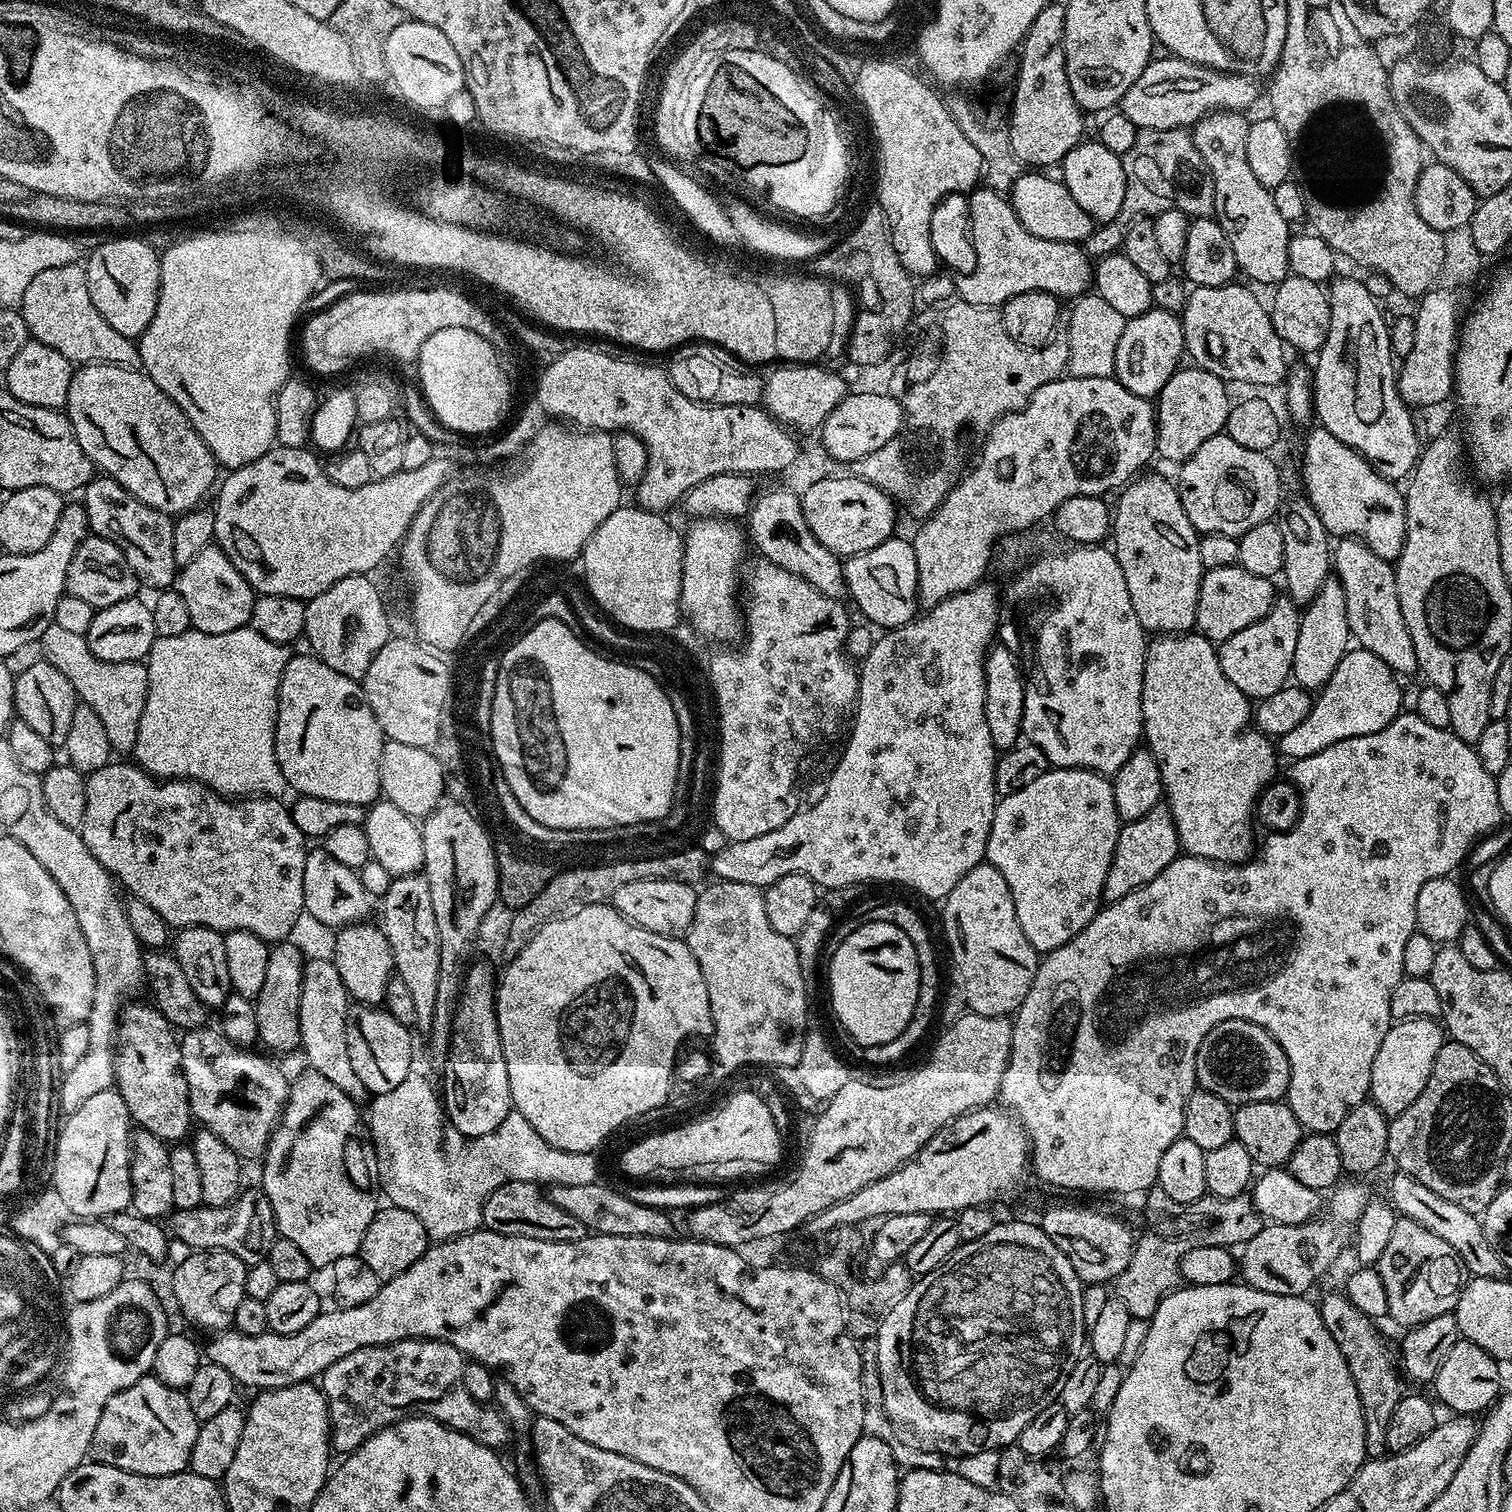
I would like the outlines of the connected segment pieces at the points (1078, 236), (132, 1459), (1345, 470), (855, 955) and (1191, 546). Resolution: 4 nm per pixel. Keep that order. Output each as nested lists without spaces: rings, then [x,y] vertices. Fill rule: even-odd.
[[[1040,170],[1021,171],[1010,189],[1014,214],[1018,214],[1018,222],[1022,222],[1022,226],[1038,238],[1080,244],[1091,234],[1094,221],[1086,210],[1082,210],[1082,206],[1078,206],[1078,202],[1074,202],[1074,194],[1070,194],[1063,179],[1056,177],[1055,180],[1048,175],[1052,174]]]
[[[149,1374],[106,1402],[94,1430],[91,1455],[101,1464],[143,1476],[178,1474],[188,1468],[200,1426],[187,1395]]]
[[[1316,426],[1304,440],[1304,453],[1300,456],[1300,476],[1304,479],[1303,495],[1318,510],[1318,518],[1322,518],[1322,526],[1326,526],[1329,537],[1351,538],[1361,540],[1378,558],[1395,562],[1402,554],[1402,546],[1406,542],[1406,506],[1404,492],[1393,481],[1378,474],[1375,464],[1370,463],[1358,450],[1346,446],[1346,442],[1338,442],[1334,434],[1325,428]]]
[[[877,920],[860,923],[854,931],[847,933],[843,939],[844,941],[833,950],[832,961],[828,964],[828,992],[832,995],[832,1012],[836,1015],[837,1022],[857,1040],[857,1045],[860,1048],[894,1042],[894,1038],[898,1038],[898,1034],[902,1034],[902,1030],[906,1030],[906,1026],[916,1009],[918,994],[920,993],[920,963],[916,957],[914,946],[910,942],[910,938],[906,938],[906,934],[902,934],[902,930],[898,930],[898,926],[894,926],[890,922],[878,922]]]
[[[1137,475],[1119,493],[1120,501],[1114,504],[1110,540],[1116,543],[1114,551],[1122,566],[1122,575],[1126,577],[1126,590],[1130,590],[1134,614],[1138,614],[1138,622],[1145,633],[1188,634],[1196,627],[1198,596],[1206,571],[1198,555],[1201,533],[1197,532],[1190,518],[1186,518],[1186,510],[1182,510],[1179,487],[1164,476],[1144,475]]]

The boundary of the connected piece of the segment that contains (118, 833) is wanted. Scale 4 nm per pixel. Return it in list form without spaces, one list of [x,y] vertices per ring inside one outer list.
[[[110,762],[102,766],[102,770],[94,770],[87,773],[84,785],[86,786],[86,814],[78,829],[90,854],[102,862],[102,866],[121,885],[124,884],[129,889],[131,895],[142,898],[154,906],[154,910],[173,929],[179,930],[190,926],[206,926],[213,928],[216,932],[230,933],[238,930],[246,930],[250,934],[258,934],[258,938],[269,942],[279,942],[289,939],[299,922],[300,916],[305,915],[304,895],[302,894],[302,870],[306,870],[306,858],[309,849],[304,848],[306,838],[298,826],[294,826],[289,805],[283,804],[285,801],[280,798],[270,796],[249,796],[247,798],[229,798],[221,796],[219,792],[209,788],[201,780],[161,780],[144,771],[139,764],[129,762],[129,764],[116,764]]]

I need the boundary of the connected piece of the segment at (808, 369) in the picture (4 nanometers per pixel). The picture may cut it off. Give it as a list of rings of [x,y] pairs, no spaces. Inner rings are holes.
[[[789,363],[782,368],[773,367],[772,373],[767,373],[764,381],[764,395],[762,397],[762,407],[765,412],[774,420],[779,420],[782,424],[791,425],[791,420],[796,420],[795,431],[815,433],[818,422],[824,421],[842,402],[845,396],[849,395],[850,388],[844,385],[844,380],[836,372],[827,372],[824,368],[819,368],[819,363],[796,364]]]

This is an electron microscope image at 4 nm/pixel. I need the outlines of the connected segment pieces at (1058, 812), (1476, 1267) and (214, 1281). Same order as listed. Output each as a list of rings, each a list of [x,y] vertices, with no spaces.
[[[1049,767],[1048,771],[1039,778],[1034,778],[1034,782],[1030,782],[1030,786],[1022,786],[1022,790],[1014,790],[1014,794],[997,799],[994,822],[990,826],[986,860],[998,870],[998,874],[1002,874],[1002,878],[1006,878],[1006,886],[1010,886],[1014,898],[1014,914],[1018,914],[1018,926],[1022,926],[1022,934],[1026,934],[1026,942],[1030,942],[1030,946],[1034,946],[1034,950],[1038,954],[1047,954],[1058,950],[1058,946],[1066,946],[1066,942],[1070,942],[1070,938],[1078,935],[1100,911],[1106,886],[1106,874],[1110,874],[1110,866],[1118,846],[1121,827],[1122,821],[1114,806],[1114,790],[1111,779],[1107,775],[1091,772],[1085,768]]]
[[[1396,1174],[1392,1180],[1390,1203],[1401,1217],[1426,1226],[1426,1230],[1438,1234],[1438,1238],[1445,1240],[1456,1251],[1461,1265],[1467,1271],[1469,1268],[1472,1276],[1498,1280],[1505,1275],[1502,1258],[1498,1258],[1498,1254],[1494,1254],[1494,1246],[1486,1242],[1484,1226],[1477,1213],[1462,1210],[1462,1206],[1454,1206],[1454,1202],[1446,1202],[1446,1198],[1434,1194],[1434,1190],[1426,1190],[1426,1186],[1422,1186],[1416,1176],[1403,1174]]]
[[[221,1249],[212,1251],[189,1251],[189,1256],[172,1272],[172,1296],[180,1307],[180,1312],[196,1328],[205,1328],[208,1334],[227,1332],[232,1328],[234,1313],[238,1310],[238,1302],[244,1300],[244,1287],[246,1286],[246,1274],[248,1265],[242,1262],[242,1258],[234,1254],[223,1252]]]

